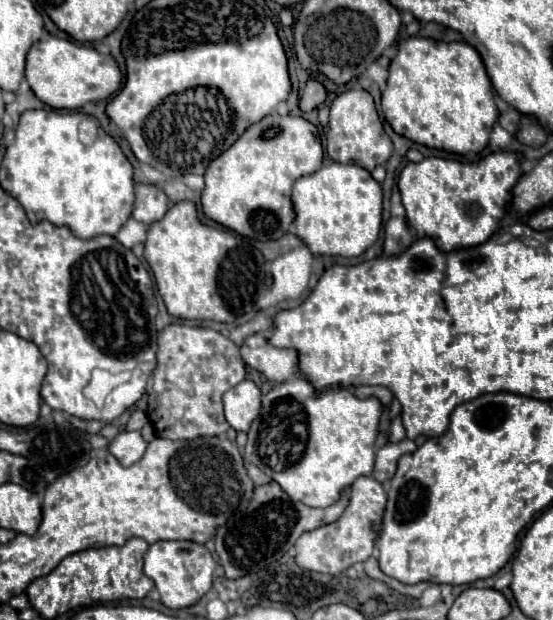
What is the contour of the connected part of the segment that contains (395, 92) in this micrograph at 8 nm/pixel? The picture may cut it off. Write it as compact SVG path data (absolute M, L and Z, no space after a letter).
M421 36L405 38L397 44L399 52L393 58L389 66L389 80L387 88L383 92L381 104L385 120L391 124L391 128L427 148L437 148L453 154L479 154L487 142L493 124L499 118L499 110L491 92L491 80L487 76L485 64L479 56L479 52L469 46L467 42L443 42L443 40L429 40Z

